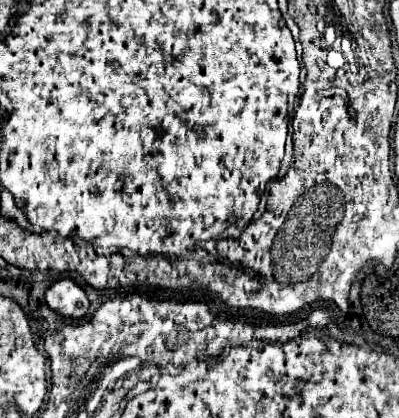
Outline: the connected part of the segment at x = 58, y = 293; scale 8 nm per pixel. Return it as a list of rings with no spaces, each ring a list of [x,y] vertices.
[[[70,278],[56,280],[46,292],[44,292],[46,304],[68,318],[82,318],[88,312],[88,296],[86,292]]]

